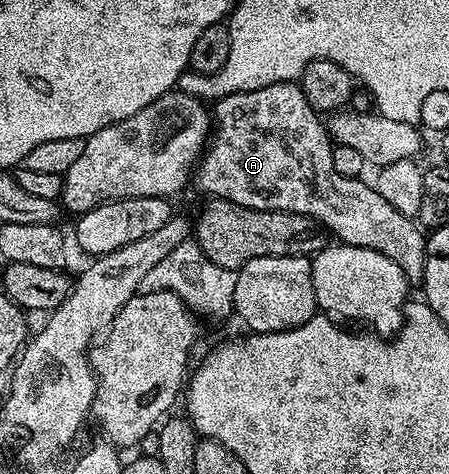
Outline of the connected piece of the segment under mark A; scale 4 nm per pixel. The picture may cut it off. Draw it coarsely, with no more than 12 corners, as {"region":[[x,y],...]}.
{"region":[[302,84],[214,102],[207,195],[309,215],[422,282],[427,237],[337,175]]}

